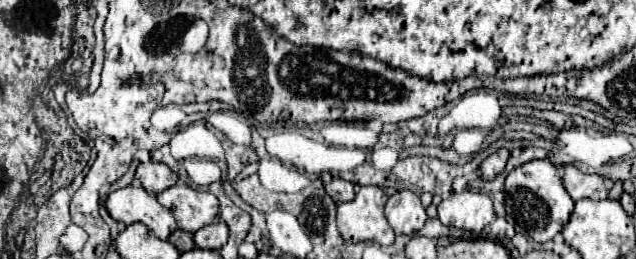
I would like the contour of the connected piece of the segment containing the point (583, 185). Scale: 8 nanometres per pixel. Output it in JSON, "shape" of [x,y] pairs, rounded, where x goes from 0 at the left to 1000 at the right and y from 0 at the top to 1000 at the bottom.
{"shape":[[[888,637],[885,707],[888,707],[892,745],[901,761],[901,776],[910,776],[920,761],[942,776],[942,768],[954,768],[954,753],[958,753],[948,683],[917,668],[904,637]]]}

